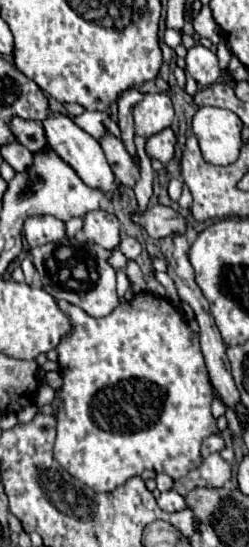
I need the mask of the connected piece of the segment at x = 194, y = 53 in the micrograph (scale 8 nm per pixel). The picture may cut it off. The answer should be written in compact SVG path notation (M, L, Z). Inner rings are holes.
M199 42L187 50L185 60L187 60L185 70L189 70L189 74L197 80L199 86L211 86L213 82L221 80L221 68L217 66L217 56Z

